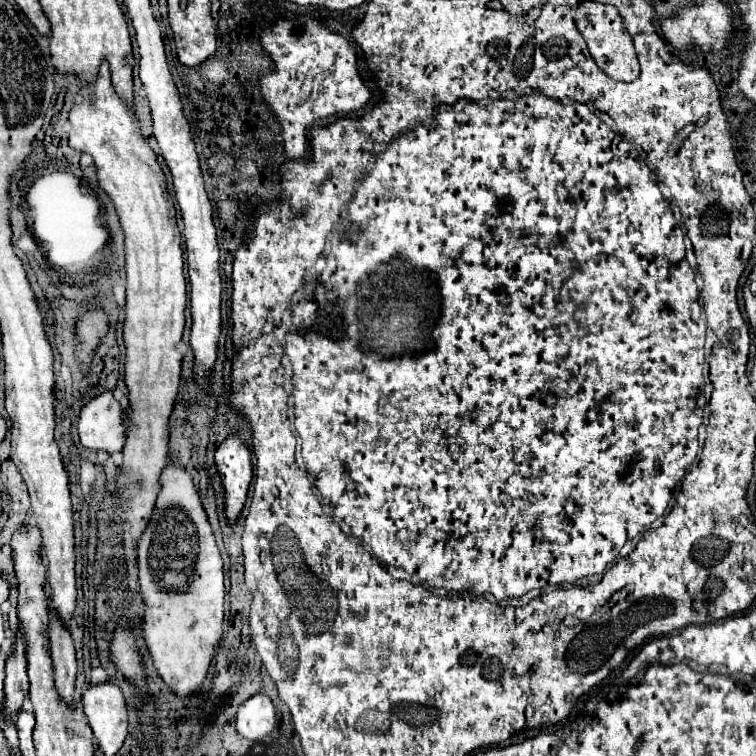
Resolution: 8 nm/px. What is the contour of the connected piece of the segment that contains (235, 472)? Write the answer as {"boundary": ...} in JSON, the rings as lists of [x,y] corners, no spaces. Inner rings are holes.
{"boundary":[[[230,434],[216,450],[216,466],[226,490],[226,516],[234,522],[246,502],[252,480],[252,452],[242,436]]]}

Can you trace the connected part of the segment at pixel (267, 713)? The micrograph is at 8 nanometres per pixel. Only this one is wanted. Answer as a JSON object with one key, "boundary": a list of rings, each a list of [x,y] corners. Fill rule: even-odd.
{"boundary":[[[262,692],[254,694],[238,708],[236,730],[248,740],[254,740],[254,742],[264,740],[274,732],[276,726],[278,726],[276,708],[270,696]]]}

